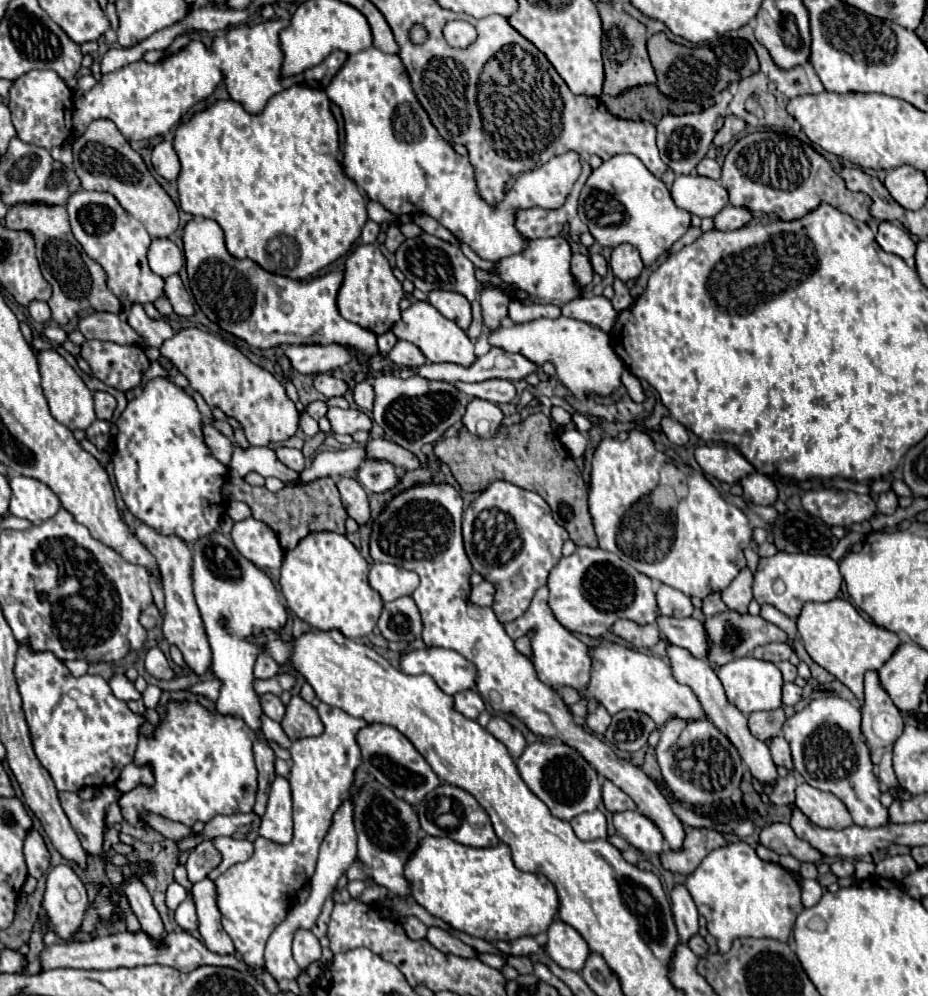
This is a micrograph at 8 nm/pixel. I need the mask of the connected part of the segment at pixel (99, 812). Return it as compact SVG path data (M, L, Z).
M104 787L100 797L84 801L78 793L60 793L60 805L70 819L82 847L90 855L102 855L102 831L104 831L104 807L110 801L118 801L120 791L116 787Z

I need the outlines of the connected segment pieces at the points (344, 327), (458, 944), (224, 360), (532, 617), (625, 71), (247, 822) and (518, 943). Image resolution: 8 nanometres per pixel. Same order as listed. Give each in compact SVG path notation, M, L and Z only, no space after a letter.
M192 219L184 227L184 255L190 291L204 315L220 329L246 341L250 347L270 349L278 345L344 345L360 355L376 371L394 371L396 365L376 349L376 335L340 317L336 293L342 273L328 273L310 281L292 281L260 269L250 259L236 259L224 247L224 233L214 219Z
M430 927L426 939L442 953L452 953L452 955L460 955L460 957L476 957L476 951L472 947L468 947L458 937L454 937L452 933L448 933L440 927Z
M182 327L172 339L162 343L160 353L190 381L190 387L198 391L210 407L218 407L228 417L240 421L250 445L264 447L272 441L286 441L296 433L300 413L288 399L282 383L224 339L196 327Z
M540 587L532 599L530 609L516 621L504 623L504 631L513 639L517 639L526 631L534 629L536 635L532 639L532 651L534 651L534 667L536 667L538 679L554 689L560 689L566 685L570 685L574 689L582 689L582 687L586 687L586 683L590 679L590 665L592 665L592 659L588 655L590 647L586 643L582 643L580 639L576 639L568 629L564 629L556 621L546 599L548 599L548 589Z
M596 3L604 27L604 37L602 37L602 57L604 57L604 71L606 71L606 81L604 81L604 93L608 95L620 95L622 91L644 85L644 83L656 83L654 69L650 65L648 53L646 53L646 27L630 17L624 9L612 5L612 3Z
M254 811L250 813L234 813L234 815L218 815L212 821L206 823L206 829L202 833L198 833L192 839L182 839L178 841L180 851L188 851L192 847L196 847L200 841L204 839L212 839L212 837L242 837L248 833L256 833L260 827L260 817L256 817Z
M520 937L516 941L510 941L510 943L500 943L496 941L494 947L506 955L524 955L524 957L530 957L532 953L538 951L538 943L534 941L534 937Z

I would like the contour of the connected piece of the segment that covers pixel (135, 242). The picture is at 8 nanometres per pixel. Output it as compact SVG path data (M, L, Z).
M78 189L66 201L70 227L76 241L108 275L108 287L116 297L128 297L132 303L154 303L164 295L164 279L152 273L146 261L150 235L144 225L126 213L120 203L106 191Z

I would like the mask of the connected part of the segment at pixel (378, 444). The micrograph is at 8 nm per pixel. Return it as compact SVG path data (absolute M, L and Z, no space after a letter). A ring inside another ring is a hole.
M370 439L366 447L368 447L368 457L372 457L372 459L386 459L386 461L394 463L396 467L406 467L406 469L420 467L418 457L412 451L404 449L402 445L396 445L394 441Z

